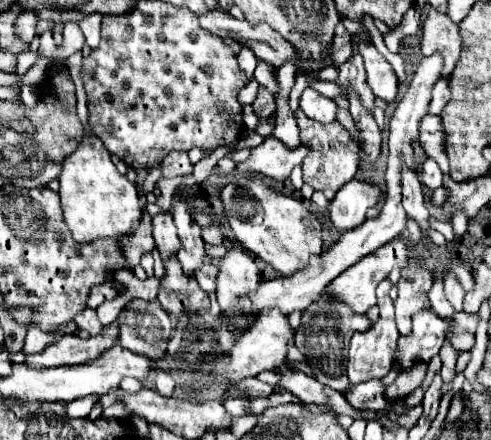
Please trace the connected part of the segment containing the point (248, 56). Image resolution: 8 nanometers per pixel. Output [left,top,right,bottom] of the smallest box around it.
[237,47,257,84]

